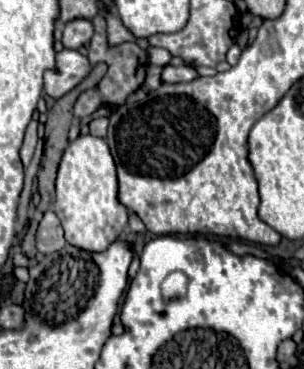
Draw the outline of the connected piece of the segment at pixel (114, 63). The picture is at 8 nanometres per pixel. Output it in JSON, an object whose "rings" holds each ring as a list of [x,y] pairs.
{"rings":[[[95,16],[93,18],[93,24],[95,24],[95,34],[91,38],[91,46],[89,46],[89,60],[91,64],[97,64],[97,62],[105,62],[109,66],[105,78],[97,84],[97,90],[85,90],[77,104],[75,104],[75,116],[77,118],[85,118],[89,116],[93,110],[97,110],[101,104],[109,104],[109,106],[115,106],[115,104],[123,104],[127,100],[127,96],[131,92],[135,92],[143,80],[145,80],[145,70],[147,70],[147,54],[145,50],[141,50],[137,44],[133,42],[125,42],[121,46],[115,46],[115,48],[109,48],[107,46],[107,34],[105,34],[105,26],[97,26],[97,22],[105,22],[103,16]]]}

